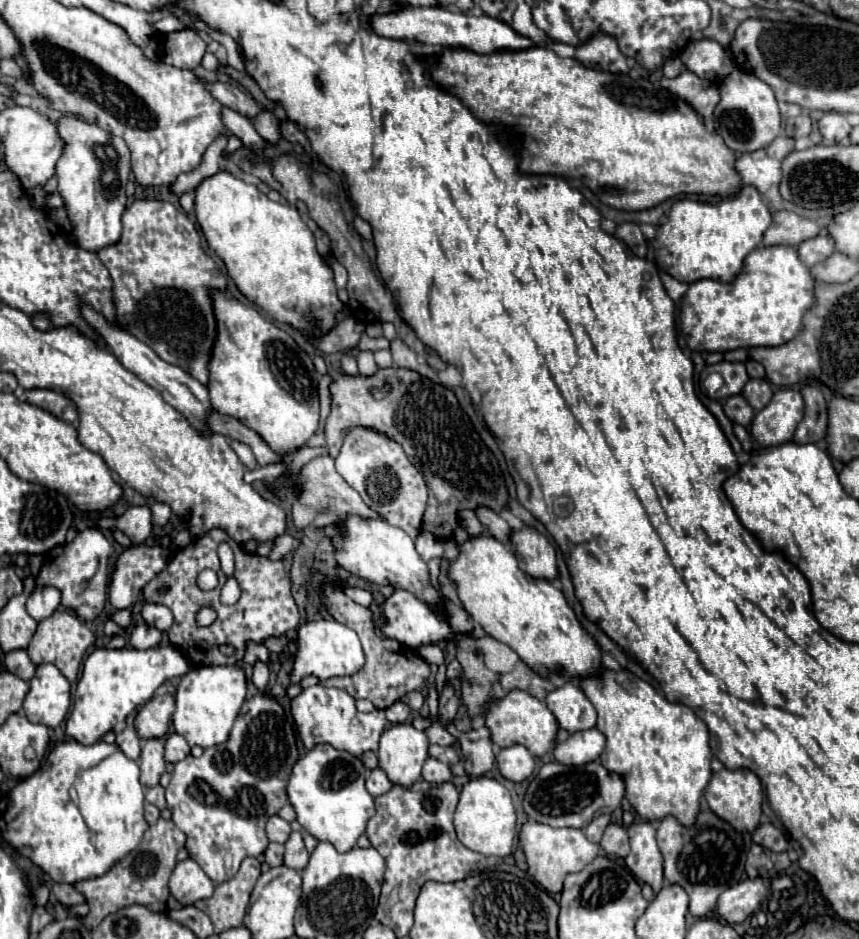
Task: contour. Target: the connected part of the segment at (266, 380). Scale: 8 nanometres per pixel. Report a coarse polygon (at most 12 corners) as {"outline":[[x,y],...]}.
{"outline":[[214,293],[210,403],[274,453],[318,431],[312,359]]}

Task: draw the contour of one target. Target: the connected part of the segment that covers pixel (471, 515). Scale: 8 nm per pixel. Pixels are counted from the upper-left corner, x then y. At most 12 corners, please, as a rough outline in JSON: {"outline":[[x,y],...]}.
{"outline":[[460,511],[460,525],[472,537],[484,533],[474,511]]}

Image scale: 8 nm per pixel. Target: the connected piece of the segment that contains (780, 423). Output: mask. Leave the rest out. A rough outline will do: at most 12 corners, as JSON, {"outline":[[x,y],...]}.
{"outline":[[778,389],[754,417],[762,447],[792,441],[804,417],[798,389]]}

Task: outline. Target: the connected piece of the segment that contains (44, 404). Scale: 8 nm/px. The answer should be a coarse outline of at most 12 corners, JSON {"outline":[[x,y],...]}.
{"outline":[[48,389],[24,391],[22,399],[66,423],[78,421],[74,403]]}

